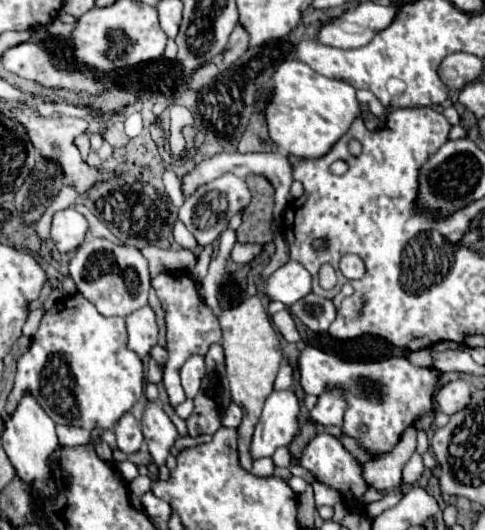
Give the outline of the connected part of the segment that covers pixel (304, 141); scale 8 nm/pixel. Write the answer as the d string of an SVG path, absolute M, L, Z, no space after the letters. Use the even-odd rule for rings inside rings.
M300 60L284 62L274 74L274 94L266 108L268 132L280 152L296 158L322 158L346 134L356 118L360 104L356 90L342 80L326 78Z

